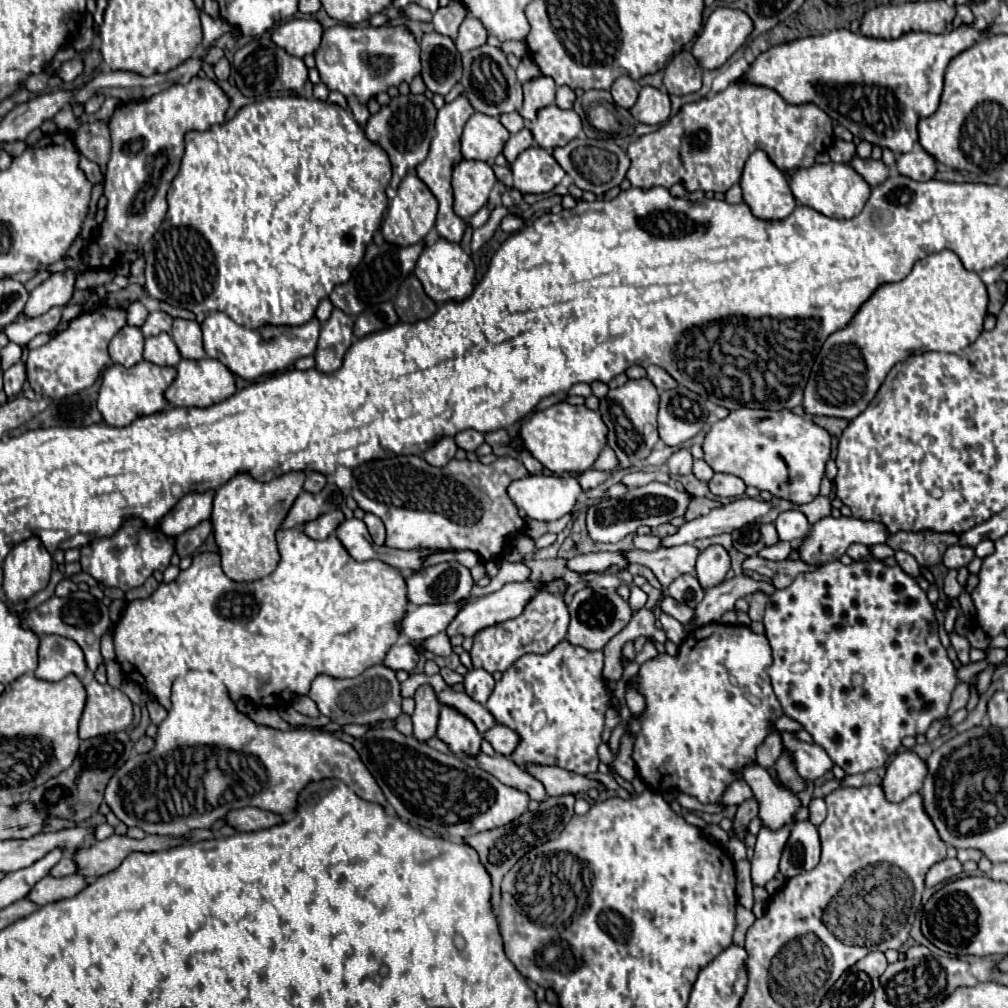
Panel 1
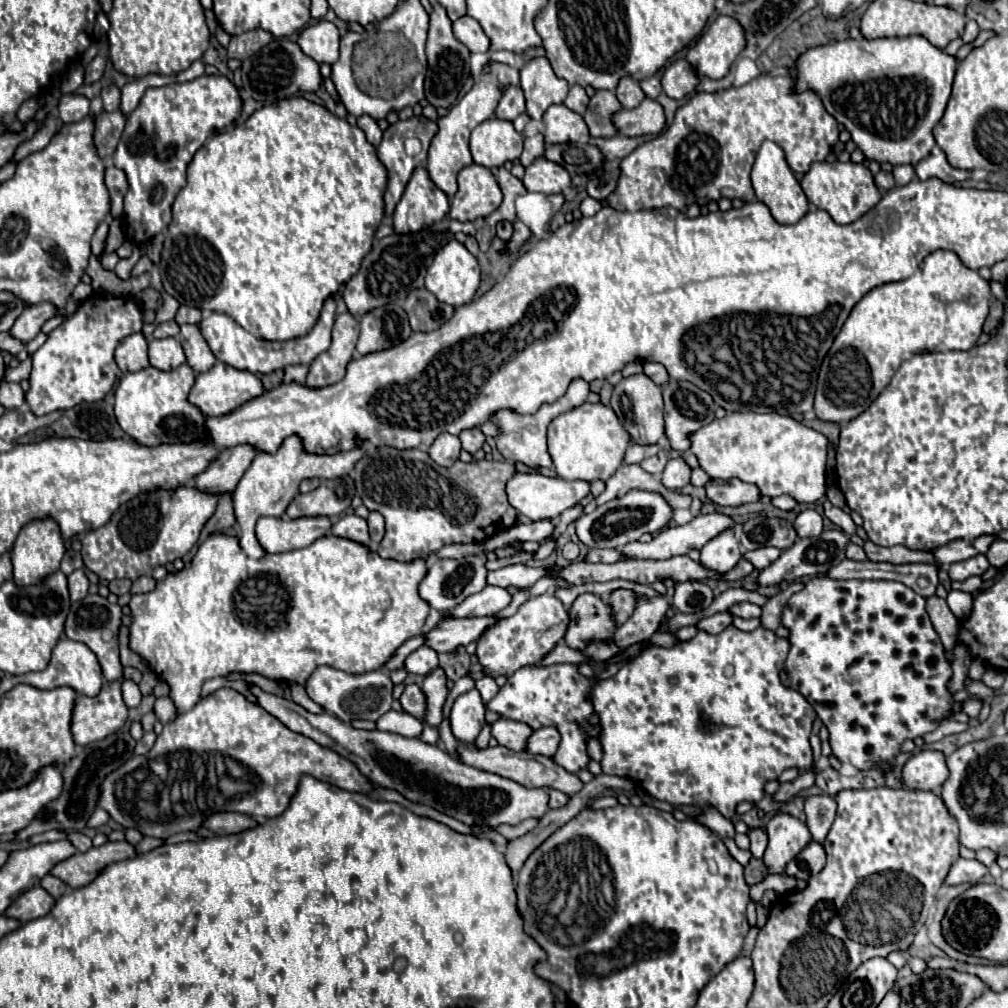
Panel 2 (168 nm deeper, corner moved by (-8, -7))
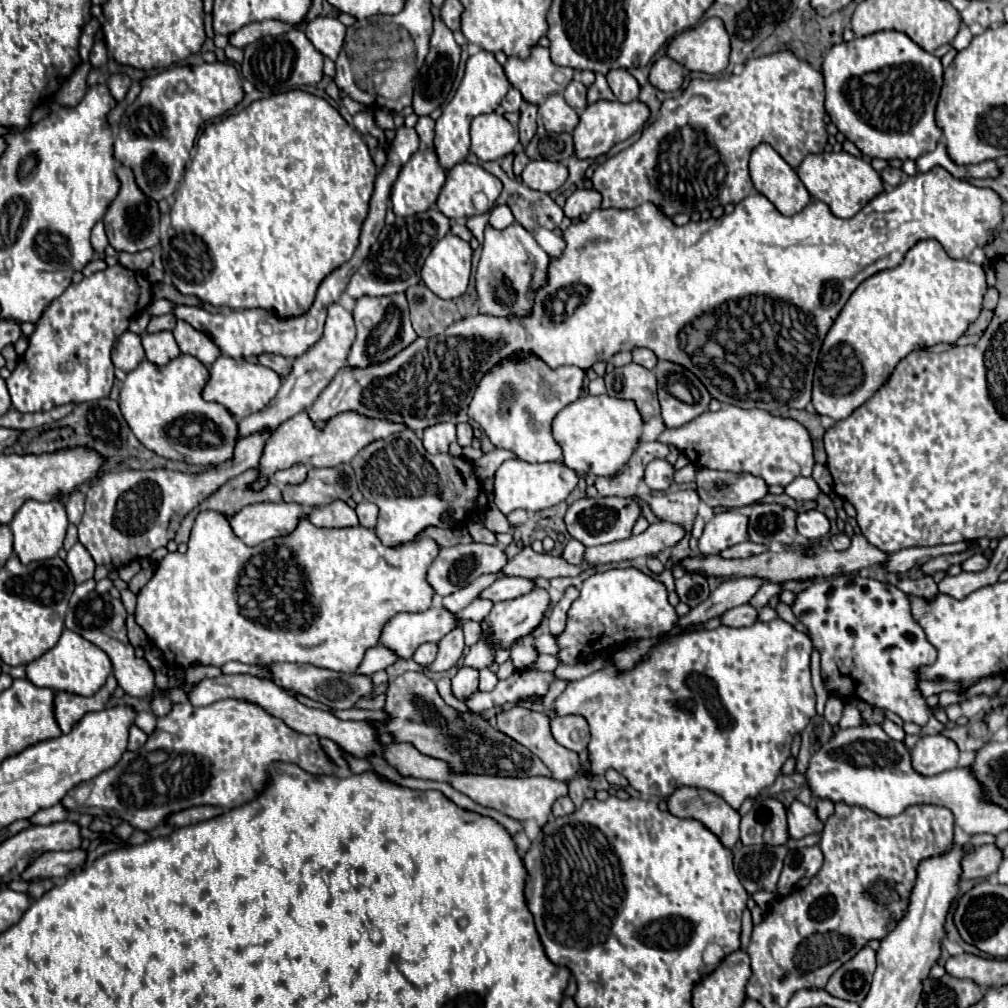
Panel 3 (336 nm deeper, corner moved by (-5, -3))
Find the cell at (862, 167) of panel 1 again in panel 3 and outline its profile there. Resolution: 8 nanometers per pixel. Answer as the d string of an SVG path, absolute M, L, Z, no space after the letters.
M886 167L882 173L880 173L882 181L888 185L888 187L896 187L902 179L904 179L904 173L902 169L894 169L894 167Z

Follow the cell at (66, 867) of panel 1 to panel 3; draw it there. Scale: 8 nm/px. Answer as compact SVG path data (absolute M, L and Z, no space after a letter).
M40 879L40 881L32 881L30 883L30 889L28 889L28 895L32 897L32 901L38 901L48 889L54 887L54 881L52 879Z

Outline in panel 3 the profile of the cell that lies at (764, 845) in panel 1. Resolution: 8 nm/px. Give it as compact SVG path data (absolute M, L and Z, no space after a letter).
M794 801L788 809L788 835L790 839L802 839L810 833L820 833L822 831L822 821L816 817L814 809L808 805L802 805L800 801Z

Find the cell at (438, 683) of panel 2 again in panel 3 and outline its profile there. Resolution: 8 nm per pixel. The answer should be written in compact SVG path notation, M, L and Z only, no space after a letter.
M462 627L454 629L452 633L448 633L448 637L442 637L438 643L438 655L434 659L432 665L428 665L430 671L448 671L452 669L458 659L462 657L464 651L464 637L462 637Z

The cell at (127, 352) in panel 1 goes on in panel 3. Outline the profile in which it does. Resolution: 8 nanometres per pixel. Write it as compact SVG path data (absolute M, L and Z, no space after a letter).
M126 331L118 337L114 349L112 349L112 363L116 369L128 373L132 369L136 369L140 365L140 361L144 361L144 347L140 343L140 335Z

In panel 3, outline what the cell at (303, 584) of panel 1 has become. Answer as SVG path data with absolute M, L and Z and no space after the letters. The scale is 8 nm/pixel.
M200 511L188 539L188 551L184 555L168 553L158 563L154 577L136 595L134 617L148 639L164 651L168 665L186 669L190 665L222 667L228 661L246 665L310 663L354 673L366 649L380 643L382 629L394 615L430 609L434 593L424 577L436 555L438 545L430 537L394 549L382 545L372 529L320 529L308 519L300 521L296 533L288 537L248 547L236 537L224 515Z

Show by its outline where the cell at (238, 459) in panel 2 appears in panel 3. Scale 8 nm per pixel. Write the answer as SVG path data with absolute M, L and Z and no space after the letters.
M332 303L328 307L328 319L326 319L326 325L324 325L322 339L308 353L304 353L302 357L296 357L292 361L290 375L284 379L276 397L260 413L252 413L252 415L238 421L238 439L244 439L244 437L254 435L254 433L272 431L278 425L282 425L284 421L288 421L290 417L294 417L296 413L310 407L312 401L316 401L318 393L334 379L338 369L346 365L346 359L348 359L348 353L350 353L354 339L356 339L356 327L354 327L352 313L346 311L338 303Z

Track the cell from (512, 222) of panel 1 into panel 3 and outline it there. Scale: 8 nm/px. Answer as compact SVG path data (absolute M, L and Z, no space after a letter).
M498 205L490 211L490 225L494 229L506 229L508 225L514 223L514 217L512 217L512 211L506 207L506 205Z

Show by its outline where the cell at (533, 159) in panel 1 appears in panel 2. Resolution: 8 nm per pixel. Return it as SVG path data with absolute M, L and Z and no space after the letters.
M539 157L533 161L531 167L525 169L523 185L527 187L527 191L533 193L555 195L571 185L571 177L561 165L547 161L545 157Z

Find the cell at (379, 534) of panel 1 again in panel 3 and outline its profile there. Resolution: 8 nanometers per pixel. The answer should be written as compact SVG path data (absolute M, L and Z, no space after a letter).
M368 501L358 503L356 513L358 513L358 519L360 519L360 525L362 525L362 527L366 527L366 529L374 529L374 527L376 527L378 509L376 509L374 503L368 503Z

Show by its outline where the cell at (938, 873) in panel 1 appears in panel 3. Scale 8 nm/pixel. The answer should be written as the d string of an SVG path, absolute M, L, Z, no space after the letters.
M996 845L968 847L960 865L964 879L986 879L996 873L1002 861L1002 851Z

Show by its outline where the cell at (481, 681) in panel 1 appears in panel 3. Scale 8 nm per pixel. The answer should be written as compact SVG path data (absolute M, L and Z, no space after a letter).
M480 669L480 691L492 691L498 679L490 669Z

